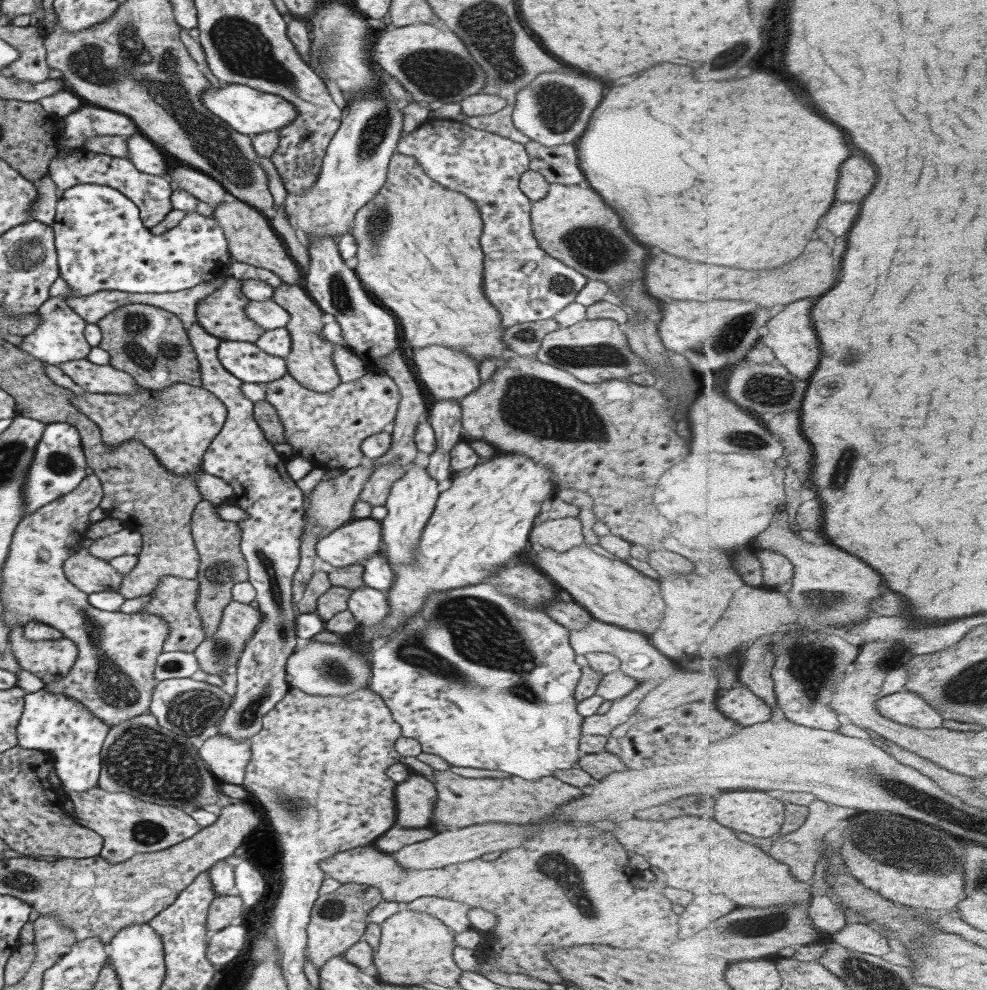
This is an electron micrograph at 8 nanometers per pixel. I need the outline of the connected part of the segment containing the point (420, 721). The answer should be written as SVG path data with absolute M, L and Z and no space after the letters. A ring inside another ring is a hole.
M490 582L456 588L448 592L436 592L427 596L424 608L420 608L418 614L410 617L400 630L388 640L372 648L369 653L371 675L368 688L383 698L392 712L393 719L400 725L401 736L416 739L421 744L422 752L436 754L444 758L451 766L502 771L506 775L538 780L545 776L553 776L553 772L558 769L578 768L577 762L582 756L579 744L584 717L577 711L575 699L576 686L582 677L582 667L574 661L576 654L569 638L569 630L566 627L554 622L542 611L520 605L511 596L500 593L500 589L496 589L495 584ZM432 658L436 658L438 662L456 664L456 666L430 666Z

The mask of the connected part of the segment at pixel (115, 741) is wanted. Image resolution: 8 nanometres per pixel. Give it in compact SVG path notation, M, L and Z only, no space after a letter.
M191 678L158 681L151 698L149 714L144 713L111 726L100 753L101 771L98 787L108 792L125 792L159 805L173 806L189 815L208 804L226 803L225 797L219 792L219 782L243 784L246 766L251 759L249 740L235 740L217 734L206 739L198 750L188 741L188 737L198 736L206 728L214 726L224 716L231 698L223 688L207 682L195 682Z

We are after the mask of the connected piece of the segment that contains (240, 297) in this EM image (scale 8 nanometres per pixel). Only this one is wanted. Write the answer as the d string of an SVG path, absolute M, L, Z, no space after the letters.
M226 274L222 277L221 285L215 290L215 293L198 301L195 314L197 322L208 334L223 341L256 343L265 330L250 320L245 313L245 306L250 300L243 293L243 282Z

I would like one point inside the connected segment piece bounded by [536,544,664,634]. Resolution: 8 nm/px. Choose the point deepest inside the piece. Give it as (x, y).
(613, 592)

